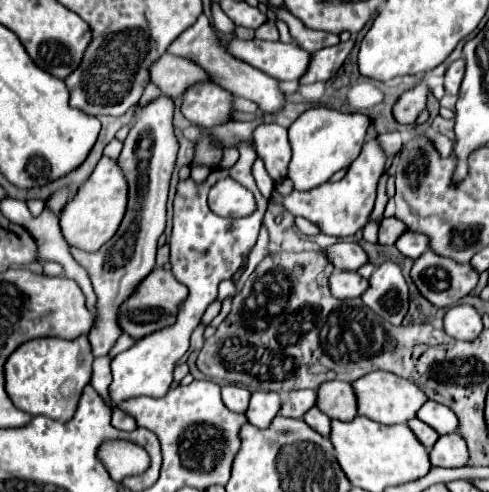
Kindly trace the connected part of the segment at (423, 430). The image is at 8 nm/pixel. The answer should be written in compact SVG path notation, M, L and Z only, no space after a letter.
M420 419L408 421L408 427L412 429L412 433L416 433L416 439L420 439L420 443L422 443L426 449L432 449L432 445L436 443L436 439L440 437L430 425L422 423Z

